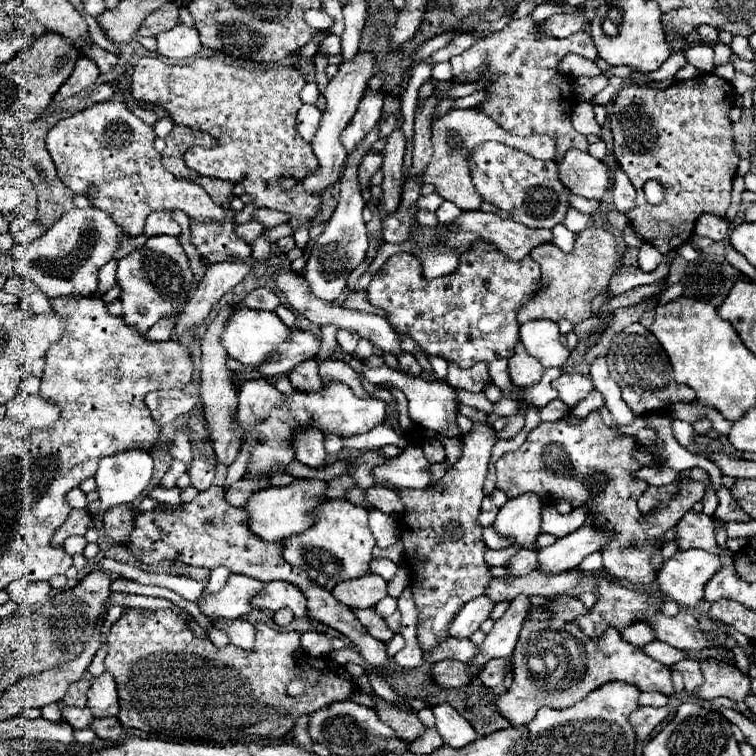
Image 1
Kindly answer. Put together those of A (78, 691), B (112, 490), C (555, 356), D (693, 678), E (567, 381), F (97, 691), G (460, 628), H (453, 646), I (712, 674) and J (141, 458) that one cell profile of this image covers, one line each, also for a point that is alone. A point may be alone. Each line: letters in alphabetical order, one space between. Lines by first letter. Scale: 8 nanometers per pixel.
A
B J
C
D
E
F
G
H
I

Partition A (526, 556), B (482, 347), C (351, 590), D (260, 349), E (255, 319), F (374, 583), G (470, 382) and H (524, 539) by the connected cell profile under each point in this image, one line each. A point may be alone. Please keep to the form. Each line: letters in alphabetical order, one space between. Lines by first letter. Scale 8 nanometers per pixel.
A
B
C F
D E
G
H

